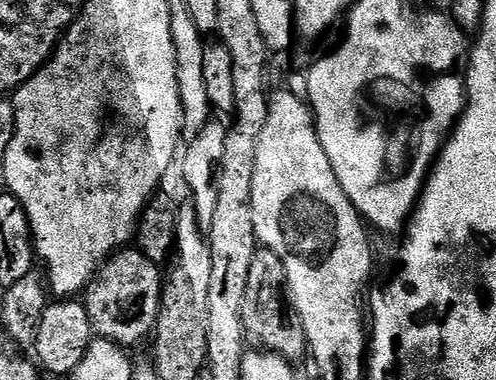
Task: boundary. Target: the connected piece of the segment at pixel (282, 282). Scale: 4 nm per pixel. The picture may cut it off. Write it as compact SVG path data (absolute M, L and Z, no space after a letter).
M258 249L250 265L246 297L242 301L244 338L253 348L276 353L289 361L309 354L308 338L288 297L288 278L282 261L272 251Z

